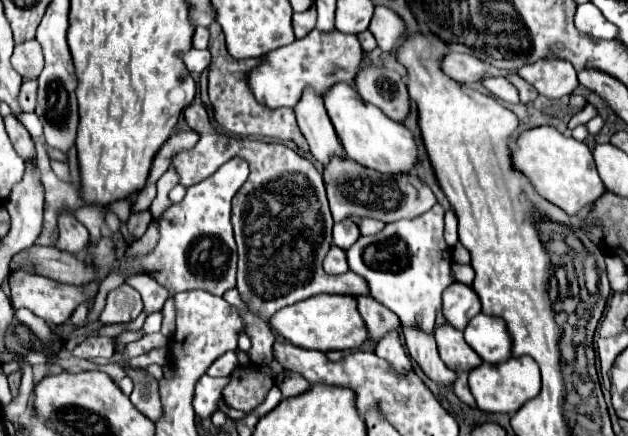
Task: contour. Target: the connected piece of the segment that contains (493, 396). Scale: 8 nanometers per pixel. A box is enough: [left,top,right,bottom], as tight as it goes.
[469,356,541,412]

